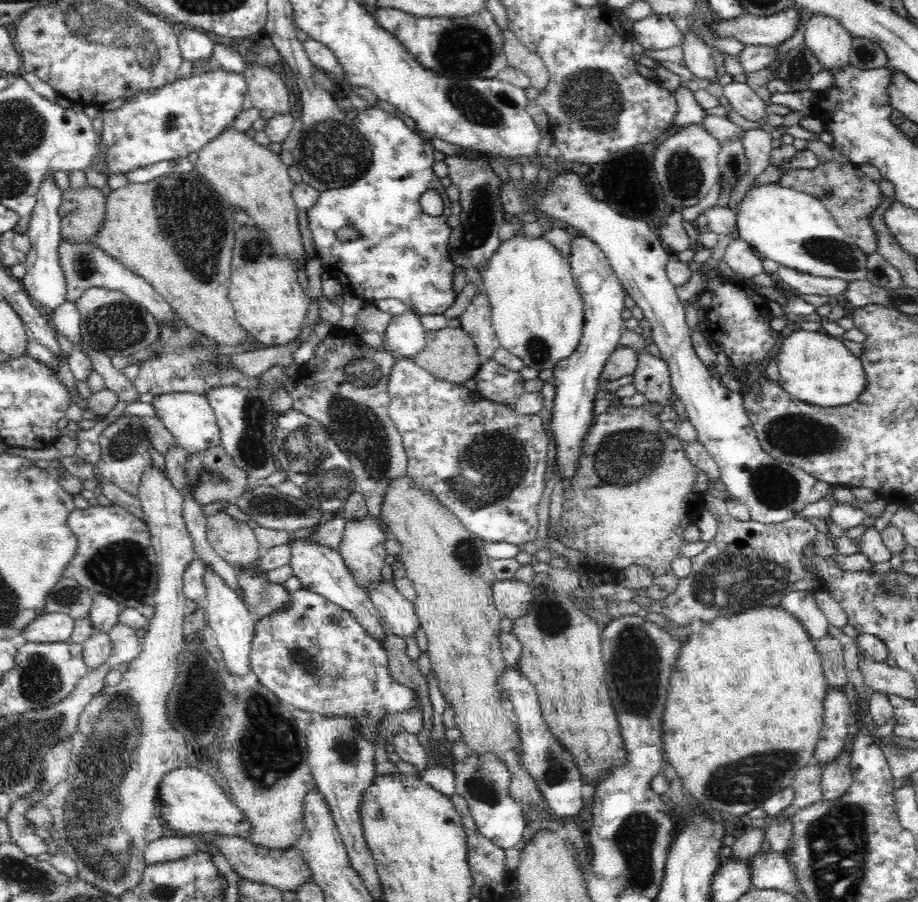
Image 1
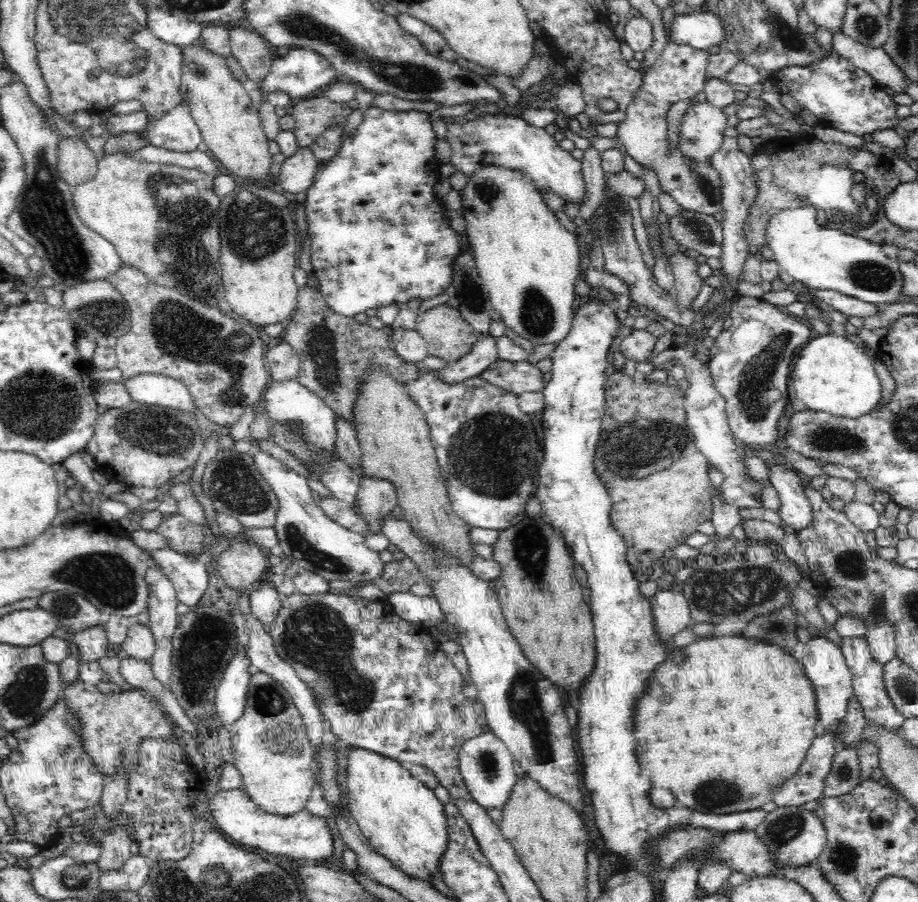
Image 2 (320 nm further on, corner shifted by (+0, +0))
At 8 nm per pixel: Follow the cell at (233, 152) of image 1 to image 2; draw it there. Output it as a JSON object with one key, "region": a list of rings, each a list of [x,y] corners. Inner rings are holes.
{"region":[[[201,38],[181,49],[181,89],[189,99],[191,117],[200,130],[200,138],[208,144],[208,152],[212,152],[214,160],[218,160],[226,172],[266,184],[270,180],[273,155],[269,152],[269,140],[263,131],[259,110],[242,82],[228,70],[226,57],[206,51]]]}

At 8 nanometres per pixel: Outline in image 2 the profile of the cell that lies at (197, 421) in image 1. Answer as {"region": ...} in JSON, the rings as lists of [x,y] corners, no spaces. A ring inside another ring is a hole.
{"region":[[[138,374],[136,378],[130,378],[129,381],[125,381],[124,387],[131,395],[132,401],[138,403],[180,410],[183,414],[190,414],[191,416],[195,416],[195,410],[198,409],[197,406],[194,407],[194,399],[192,399],[191,392],[186,389],[186,386],[166,376]]]}

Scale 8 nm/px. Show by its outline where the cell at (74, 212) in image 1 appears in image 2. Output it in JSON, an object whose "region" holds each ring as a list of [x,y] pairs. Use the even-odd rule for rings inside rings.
{"region":[[[76,136],[62,137],[58,150],[58,173],[60,178],[76,188],[89,181],[97,171],[97,159],[86,141]]]}

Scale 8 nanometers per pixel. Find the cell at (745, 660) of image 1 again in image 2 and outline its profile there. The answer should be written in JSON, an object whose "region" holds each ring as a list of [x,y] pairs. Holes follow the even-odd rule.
{"region":[[[722,636],[722,638],[700,638],[683,647],[673,648],[669,656],[657,666],[649,679],[645,695],[635,704],[634,738],[638,742],[637,759],[640,766],[650,772],[654,786],[670,790],[682,808],[710,812],[712,814],[730,814],[747,810],[761,809],[766,802],[773,800],[780,786],[798,772],[807,750],[816,734],[814,725],[819,718],[816,709],[817,695],[812,681],[806,676],[800,656],[788,654],[781,646],[760,639],[746,639],[742,636]]]}

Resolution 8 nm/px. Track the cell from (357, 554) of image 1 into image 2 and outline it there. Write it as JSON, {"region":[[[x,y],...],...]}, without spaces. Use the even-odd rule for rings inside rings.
{"region":[[[368,476],[361,478],[354,512],[366,521],[367,532],[365,537],[381,532],[381,522],[397,505],[397,501],[397,491],[387,480]]]}

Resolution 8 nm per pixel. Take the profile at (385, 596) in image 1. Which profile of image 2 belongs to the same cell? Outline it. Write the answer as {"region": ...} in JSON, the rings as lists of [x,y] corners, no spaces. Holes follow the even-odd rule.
{"region":[[[263,450],[256,451],[252,459],[262,473],[263,481],[281,502],[272,526],[279,542],[279,553],[286,554],[295,569],[319,574],[328,581],[348,580],[373,584],[373,580],[382,574],[385,563],[380,559],[380,553],[368,549],[365,537],[340,526],[326,515],[312,497],[313,491],[304,476],[289,470],[283,462]]]}

